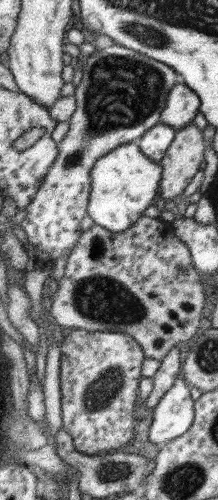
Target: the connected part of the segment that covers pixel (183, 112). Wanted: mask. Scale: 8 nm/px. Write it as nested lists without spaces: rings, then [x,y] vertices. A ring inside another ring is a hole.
[[[180,81],[170,91],[168,104],[161,116],[161,122],[172,125],[179,130],[192,123],[198,111],[201,111],[199,93]]]

